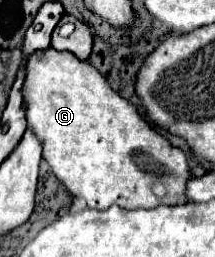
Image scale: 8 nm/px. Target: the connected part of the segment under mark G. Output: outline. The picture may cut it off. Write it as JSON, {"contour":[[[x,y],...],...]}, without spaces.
{"contour":[[[49,48],[45,54],[33,54],[29,58],[23,90],[27,124],[43,142],[43,158],[69,194],[83,198],[89,208],[107,210],[111,204],[117,204],[125,210],[133,210],[189,202],[185,198],[185,182],[191,178],[191,158],[181,148],[171,146],[165,136],[155,132],[137,112],[135,104],[111,90],[105,76],[95,66],[75,58],[71,52]]]}

